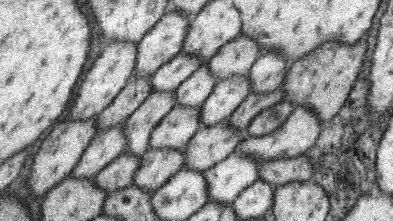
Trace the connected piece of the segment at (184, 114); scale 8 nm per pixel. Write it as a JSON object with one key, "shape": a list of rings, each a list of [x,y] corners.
{"shape":[[[177,104],[151,135],[151,148],[186,148],[202,125],[200,108]]]}

